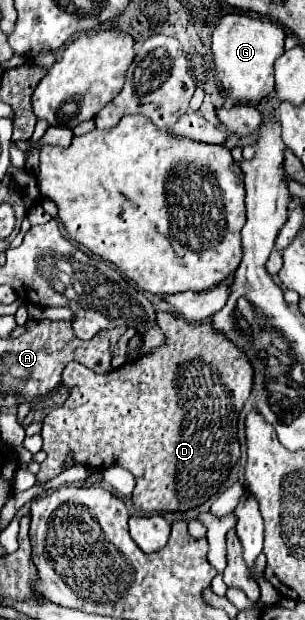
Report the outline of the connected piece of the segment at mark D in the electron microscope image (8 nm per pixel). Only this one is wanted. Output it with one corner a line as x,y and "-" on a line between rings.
158,313
156,315
156,323
160,327
160,331
164,333
164,345
160,345
160,349
152,349
152,353
142,355
136,361
128,361
124,363
120,369
114,369
108,375
98,375
94,371
90,371
88,367
72,361
64,367
62,371
62,385
68,389
68,399
64,401
62,407
52,409
44,423
42,423
42,439
44,439
44,451
46,451
46,461
40,465
40,471
36,475
38,483
50,481
56,475
60,475
62,471
66,471
66,459
72,457
74,465
84,465
88,469
94,471
102,471
102,469
110,469
114,465
120,465
124,469
128,469
134,477
136,477
136,489
132,493
132,503
138,511
188,511
194,507
200,507
202,503
206,503
212,495
218,493
218,489
224,485
224,481
228,479
232,467
236,465
238,457
240,457
240,443
238,443
238,413
242,411
246,399
250,397
252,391
252,365
248,363
246,355
234,347
226,337
218,335
212,331
210,323
188,323
182,317
170,315
170,313

